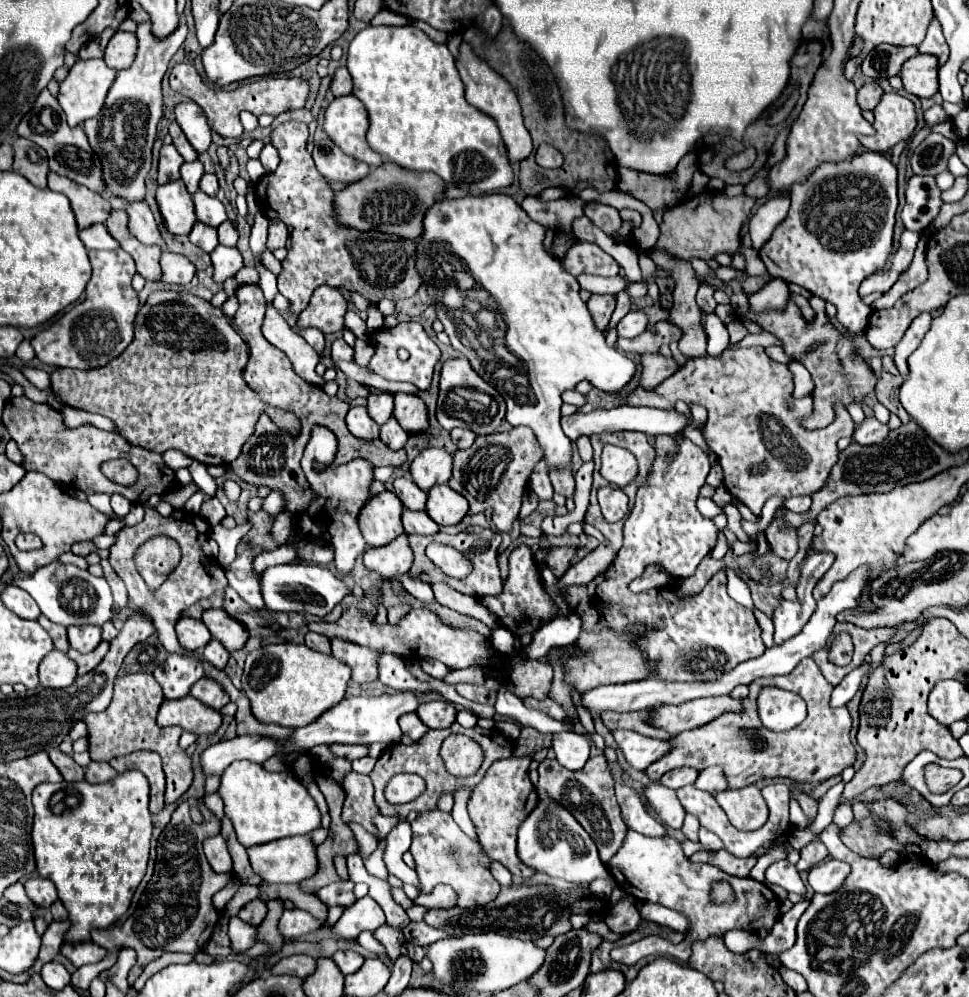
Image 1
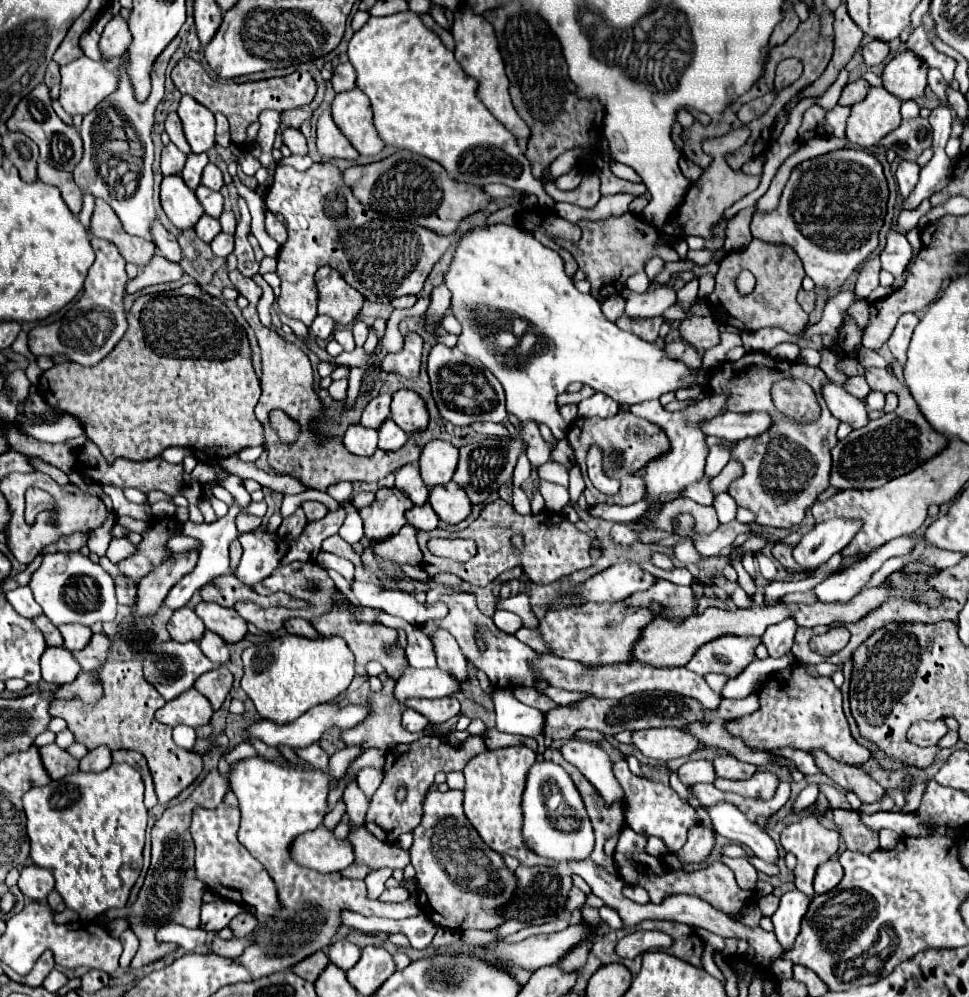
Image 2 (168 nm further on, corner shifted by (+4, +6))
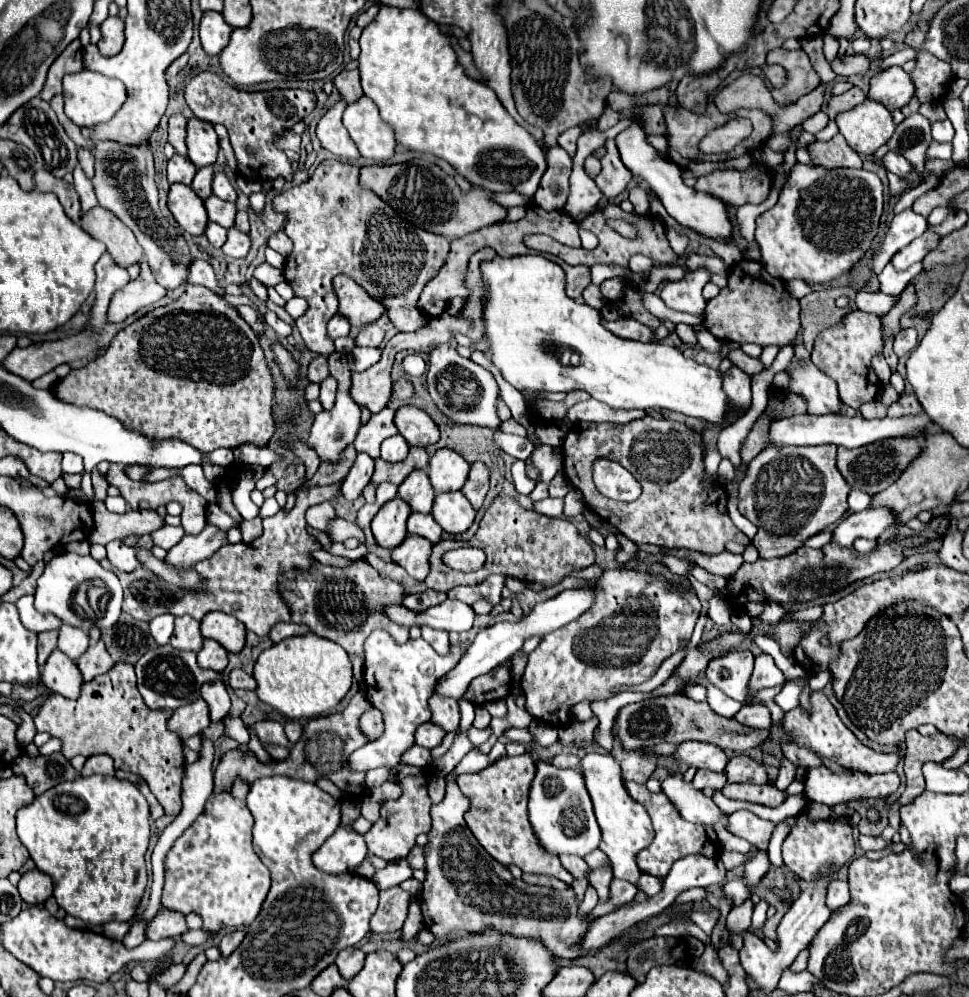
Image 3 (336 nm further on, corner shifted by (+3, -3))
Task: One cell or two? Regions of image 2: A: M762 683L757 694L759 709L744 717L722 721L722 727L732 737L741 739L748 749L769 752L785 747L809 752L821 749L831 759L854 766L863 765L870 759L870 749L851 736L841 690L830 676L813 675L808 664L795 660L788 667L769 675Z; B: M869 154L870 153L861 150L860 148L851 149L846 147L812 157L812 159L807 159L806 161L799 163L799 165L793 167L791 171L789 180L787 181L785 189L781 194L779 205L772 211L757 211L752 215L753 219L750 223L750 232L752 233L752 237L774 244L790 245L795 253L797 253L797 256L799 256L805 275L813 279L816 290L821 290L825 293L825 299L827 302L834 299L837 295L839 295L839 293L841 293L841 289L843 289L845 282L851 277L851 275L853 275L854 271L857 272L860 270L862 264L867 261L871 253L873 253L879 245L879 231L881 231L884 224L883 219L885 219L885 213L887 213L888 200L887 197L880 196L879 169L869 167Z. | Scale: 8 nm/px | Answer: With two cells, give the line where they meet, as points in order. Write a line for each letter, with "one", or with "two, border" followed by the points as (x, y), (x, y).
A: one
B: one

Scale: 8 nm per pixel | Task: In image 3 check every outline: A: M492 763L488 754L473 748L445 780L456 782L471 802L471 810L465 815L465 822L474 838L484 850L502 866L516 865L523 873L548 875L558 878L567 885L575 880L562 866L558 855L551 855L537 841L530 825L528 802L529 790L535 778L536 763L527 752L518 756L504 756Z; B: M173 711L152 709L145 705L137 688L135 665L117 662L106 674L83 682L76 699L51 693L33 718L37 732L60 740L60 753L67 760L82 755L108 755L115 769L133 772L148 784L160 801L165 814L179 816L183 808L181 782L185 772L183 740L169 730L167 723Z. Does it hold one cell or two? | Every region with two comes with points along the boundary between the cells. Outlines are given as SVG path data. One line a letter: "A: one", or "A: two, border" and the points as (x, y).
A: two, border (492, 763), (479, 771), (462, 773), (457, 780)
B: one

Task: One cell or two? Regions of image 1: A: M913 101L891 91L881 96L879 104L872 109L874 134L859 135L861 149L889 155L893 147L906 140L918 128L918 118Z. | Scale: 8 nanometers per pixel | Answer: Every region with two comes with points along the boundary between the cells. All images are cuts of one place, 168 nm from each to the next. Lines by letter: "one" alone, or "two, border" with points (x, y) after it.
A: one

